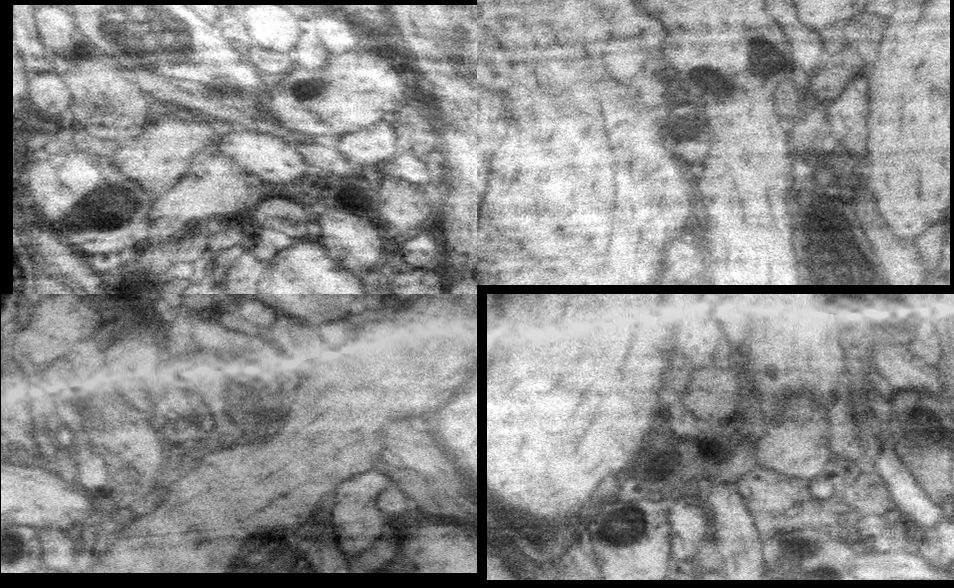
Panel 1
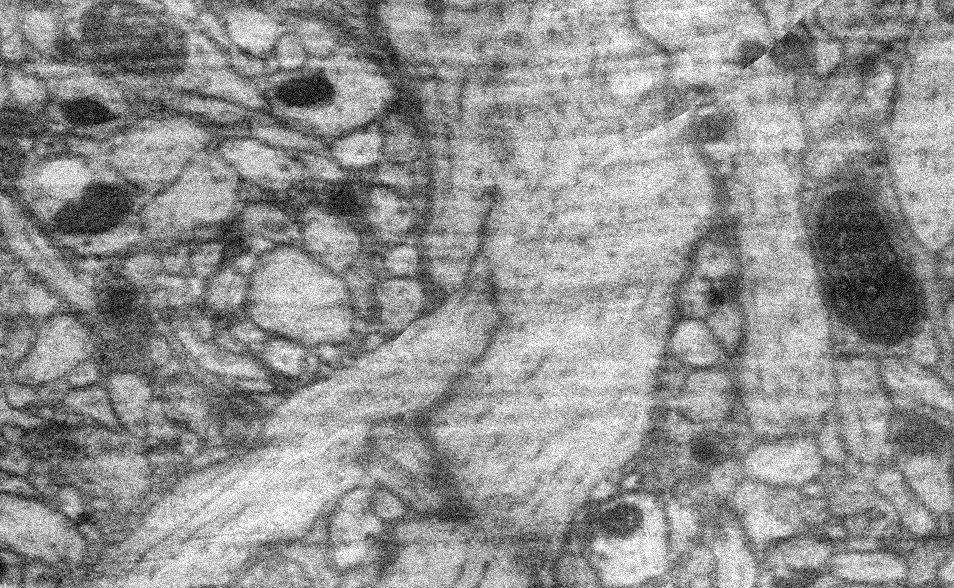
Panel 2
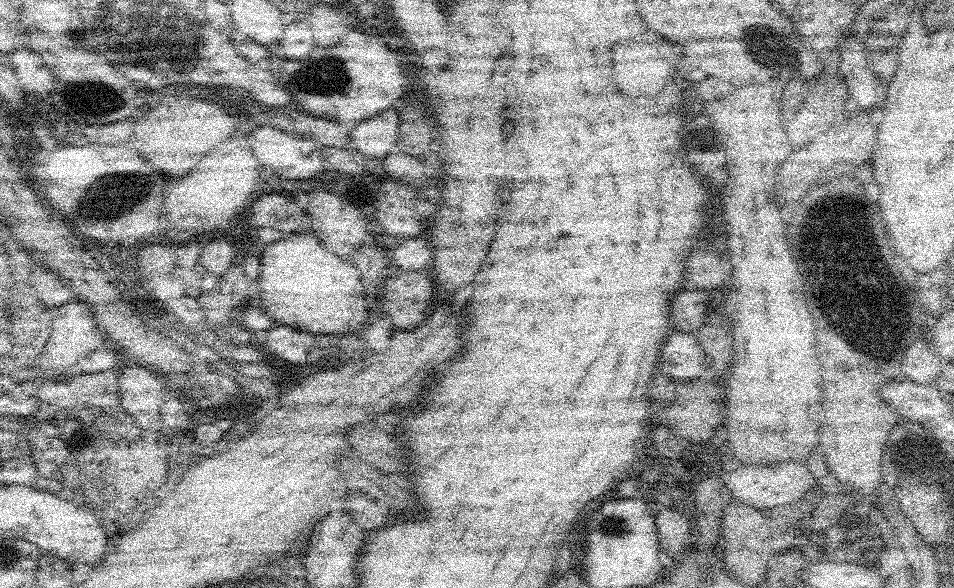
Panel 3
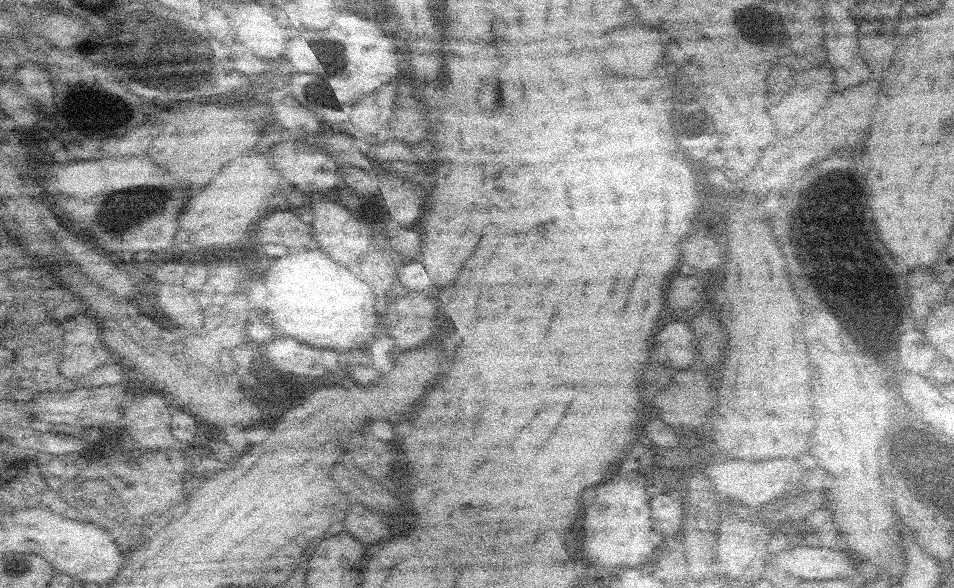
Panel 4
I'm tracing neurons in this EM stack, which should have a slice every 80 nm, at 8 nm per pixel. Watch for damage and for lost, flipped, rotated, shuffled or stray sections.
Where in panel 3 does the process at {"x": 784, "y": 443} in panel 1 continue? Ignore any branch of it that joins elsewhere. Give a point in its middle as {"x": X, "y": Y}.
{"x": 765, "y": 489}

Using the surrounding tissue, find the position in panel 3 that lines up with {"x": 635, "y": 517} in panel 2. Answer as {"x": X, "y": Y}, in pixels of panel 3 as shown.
{"x": 623, "y": 527}

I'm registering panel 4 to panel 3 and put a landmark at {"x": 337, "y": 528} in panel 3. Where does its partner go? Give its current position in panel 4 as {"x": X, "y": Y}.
{"x": 346, "y": 544}

